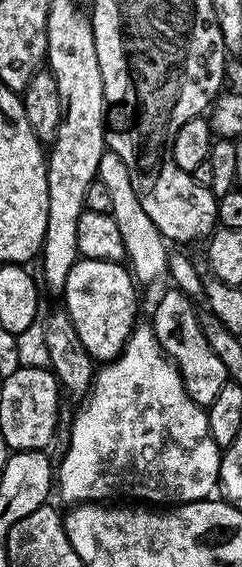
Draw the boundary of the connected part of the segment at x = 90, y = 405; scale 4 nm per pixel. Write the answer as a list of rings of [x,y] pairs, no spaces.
[[[137,324],[116,360],[97,368],[92,388],[81,405],[84,406],[72,421],[72,434],[60,461],[60,473],[58,469],[54,477],[65,506],[112,503],[115,497],[133,497],[136,503],[175,507],[213,496],[220,479],[222,451],[210,435],[205,406],[190,399],[180,372],[162,351],[151,324]]]

